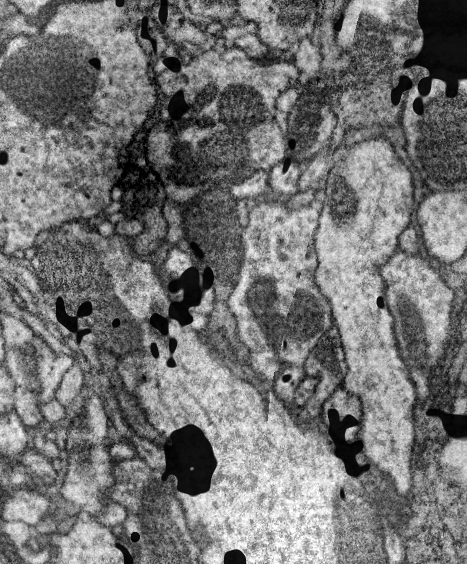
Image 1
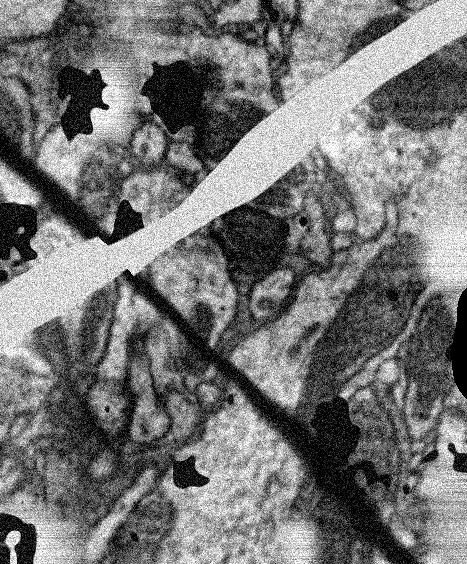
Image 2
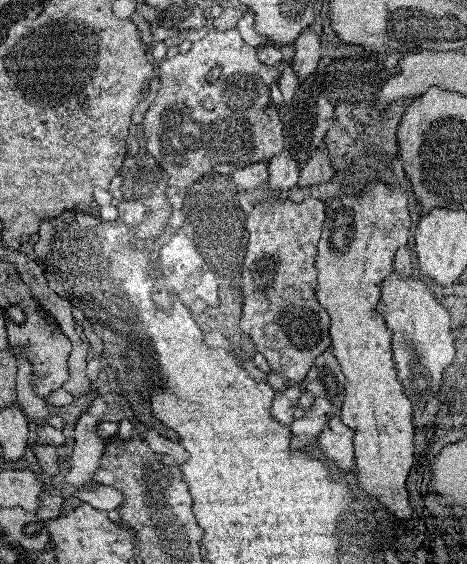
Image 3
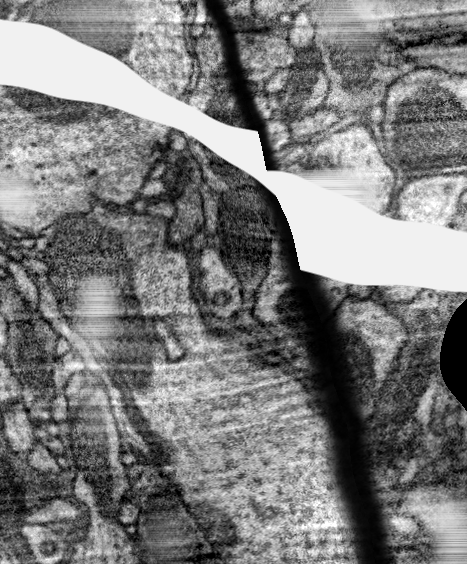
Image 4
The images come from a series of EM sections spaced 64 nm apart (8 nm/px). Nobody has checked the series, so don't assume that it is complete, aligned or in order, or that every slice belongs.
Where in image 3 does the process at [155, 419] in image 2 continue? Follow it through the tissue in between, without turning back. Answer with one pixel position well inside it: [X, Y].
[337, 442]

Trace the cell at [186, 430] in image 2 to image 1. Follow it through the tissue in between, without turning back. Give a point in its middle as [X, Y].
[305, 391]

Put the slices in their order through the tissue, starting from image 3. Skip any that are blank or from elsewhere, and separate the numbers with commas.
3, 1, 4, 2

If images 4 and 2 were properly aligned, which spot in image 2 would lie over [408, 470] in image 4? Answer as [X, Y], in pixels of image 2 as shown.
[32, 442]

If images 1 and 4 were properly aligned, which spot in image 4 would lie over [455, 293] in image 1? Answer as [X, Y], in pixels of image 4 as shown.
[410, 333]

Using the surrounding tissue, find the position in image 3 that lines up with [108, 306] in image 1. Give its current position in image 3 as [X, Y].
[110, 291]

